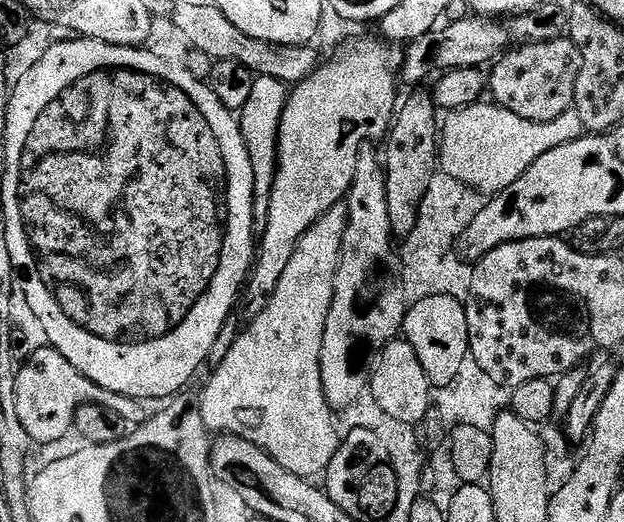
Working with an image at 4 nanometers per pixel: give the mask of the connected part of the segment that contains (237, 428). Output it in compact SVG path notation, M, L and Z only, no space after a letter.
M337 205L301 237L296 244L294 257L290 257L290 265L286 265L286 273L282 273L282 281L278 281L278 289L274 289L266 309L262 309L258 318L251 320L241 330L222 365L211 372L212 380L204 395L199 396L202 421L208 426L209 432L240 435L274 457L282 469L290 469L290 473L306 480L323 476L342 442L341 432L336 432L333 408L329 407L328 398L324 395L320 350L334 297L336 270L340 264L340 250L347 224L347 206Z

